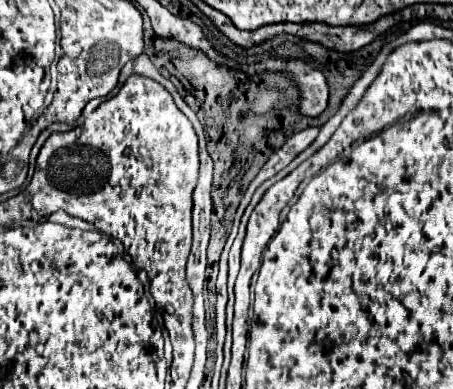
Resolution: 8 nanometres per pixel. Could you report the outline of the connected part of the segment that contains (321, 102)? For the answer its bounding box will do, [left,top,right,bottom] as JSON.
[261,58,329,116]

